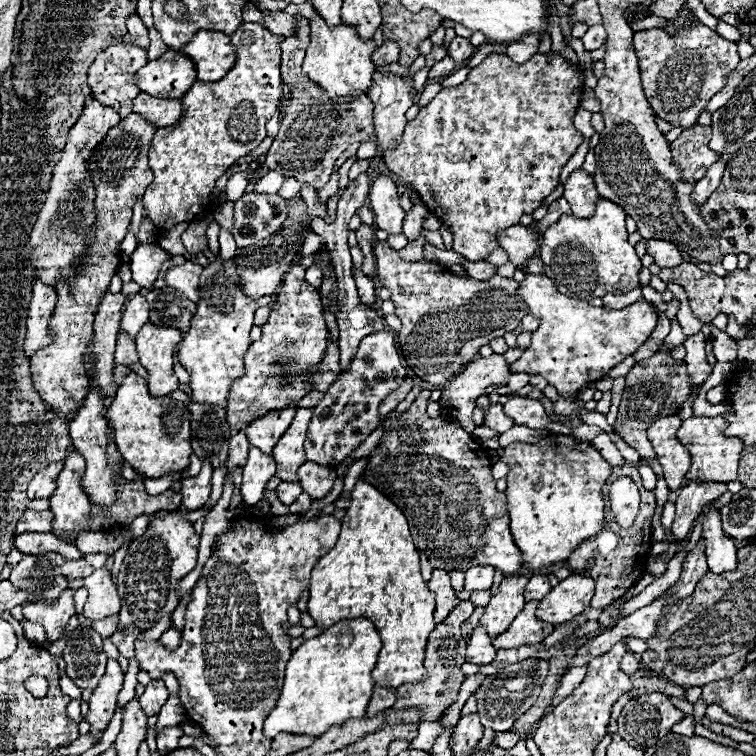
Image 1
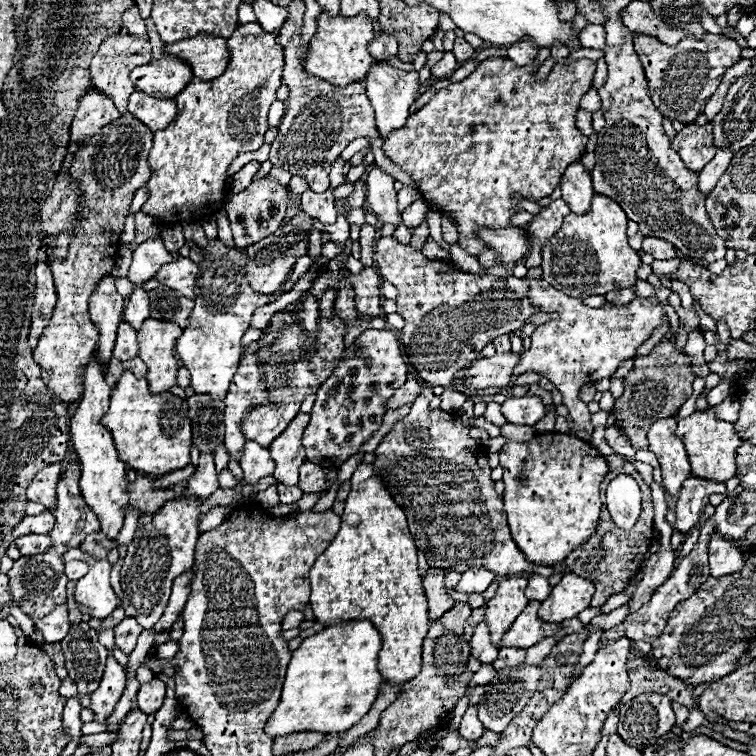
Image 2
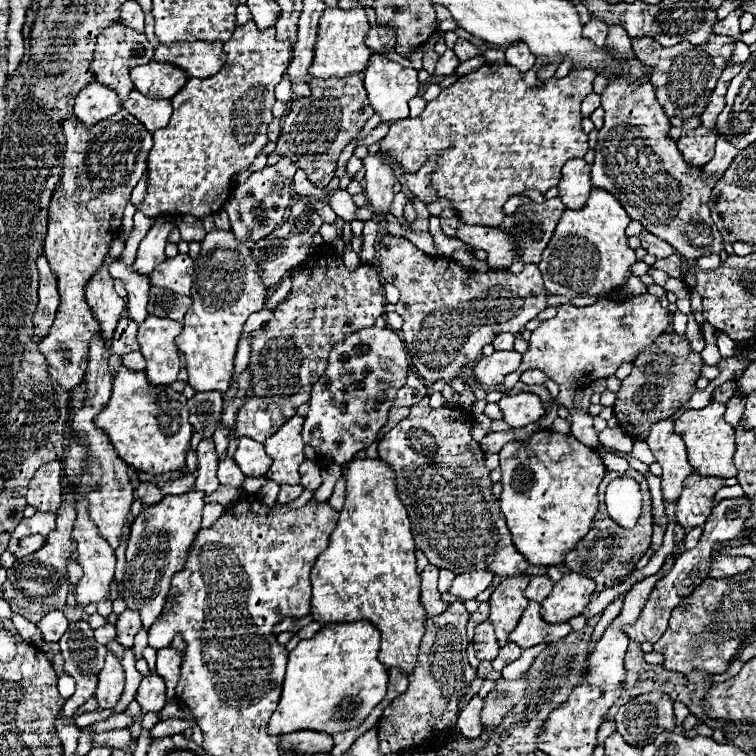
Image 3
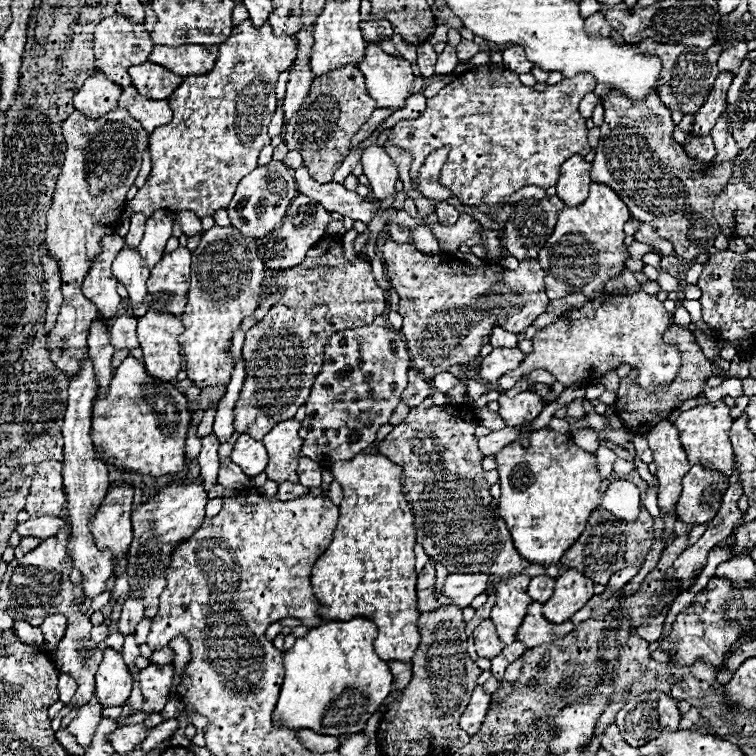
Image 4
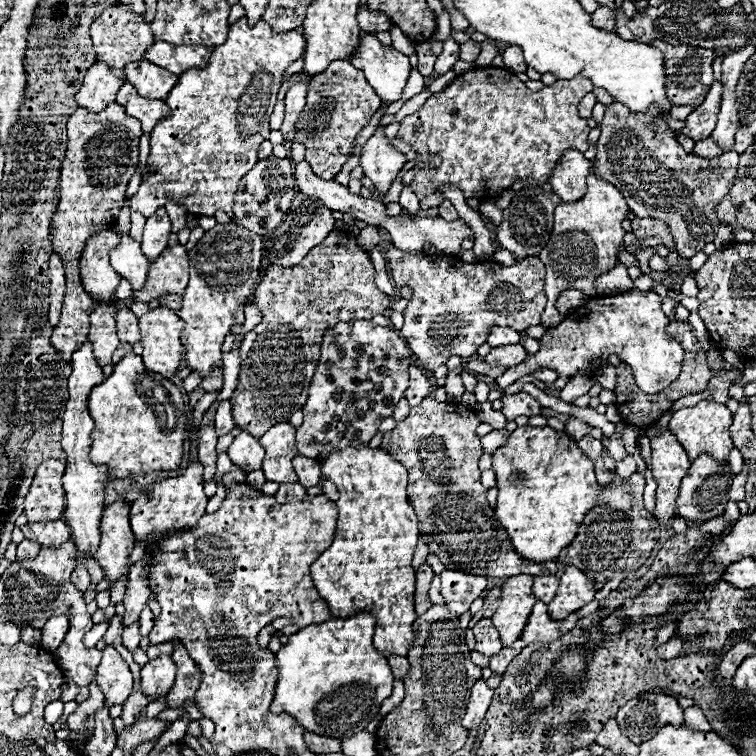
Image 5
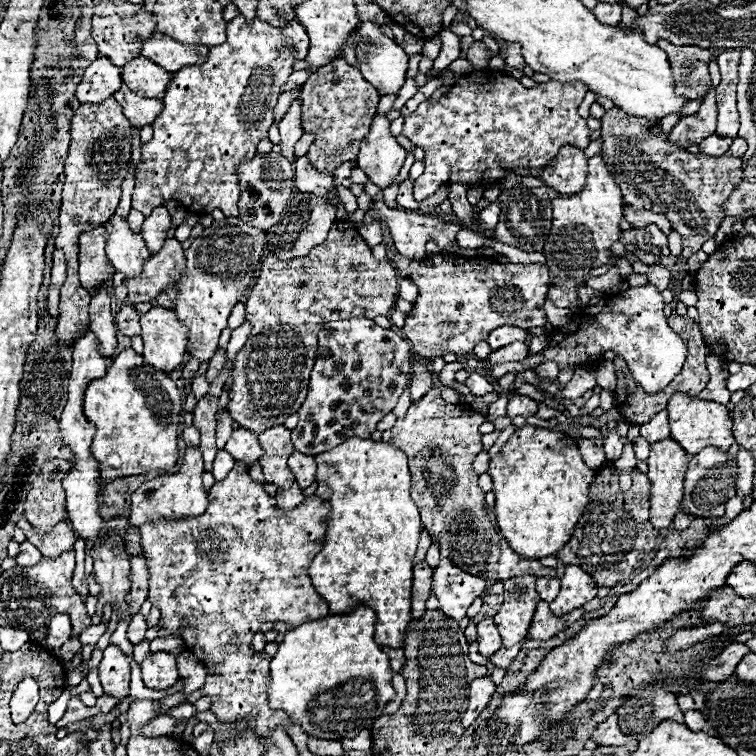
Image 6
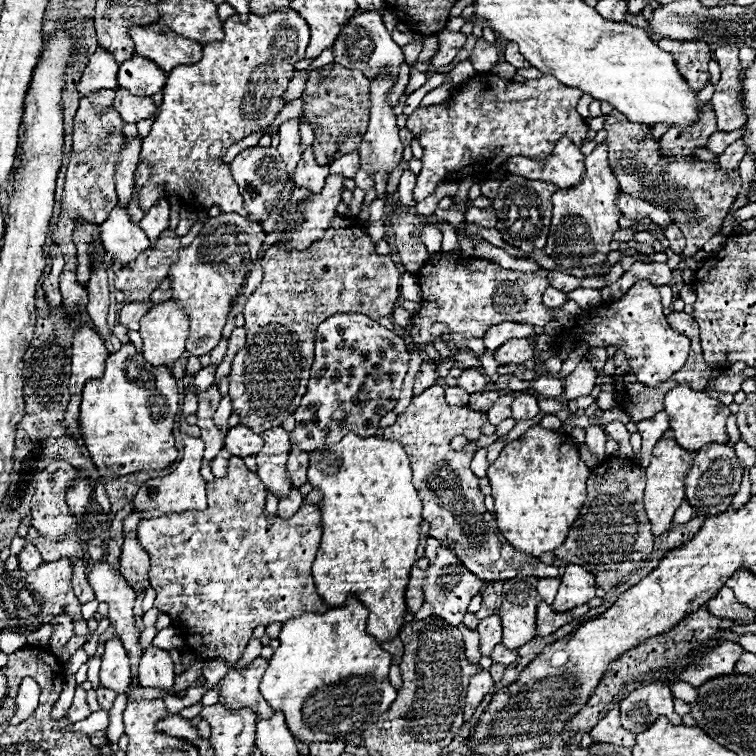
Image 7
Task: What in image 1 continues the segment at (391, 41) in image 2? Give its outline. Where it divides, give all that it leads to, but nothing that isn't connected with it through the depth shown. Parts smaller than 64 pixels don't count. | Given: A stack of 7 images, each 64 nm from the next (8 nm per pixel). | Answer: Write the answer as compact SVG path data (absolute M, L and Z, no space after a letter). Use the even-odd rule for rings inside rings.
M384 42L382 46L378 46L374 52L372 52L372 62L378 66L378 68L384 68L388 66L390 62L396 62L398 60L398 54L400 54L400 48L396 42Z

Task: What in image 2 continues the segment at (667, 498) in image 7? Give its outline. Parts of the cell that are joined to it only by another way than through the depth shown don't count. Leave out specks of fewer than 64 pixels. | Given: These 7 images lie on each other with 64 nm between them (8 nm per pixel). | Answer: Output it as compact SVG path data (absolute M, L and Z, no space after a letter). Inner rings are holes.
M660 418L650 426L648 448L658 456L662 468L662 484L668 494L678 496L684 478L692 474L682 440L674 434L676 418Z

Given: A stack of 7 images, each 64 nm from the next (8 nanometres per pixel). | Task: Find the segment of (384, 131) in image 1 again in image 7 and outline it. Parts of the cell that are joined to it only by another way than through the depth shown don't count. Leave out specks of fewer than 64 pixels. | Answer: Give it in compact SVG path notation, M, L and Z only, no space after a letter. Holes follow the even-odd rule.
M370 10L370 12L356 12L348 24L342 26L340 38L336 38L334 46L332 46L332 52L334 52L334 62L342 64L342 66L352 66L360 72L364 72L366 78L376 78L376 72L380 74L380 70L384 66L390 68L392 72L392 78L396 82L398 78L398 68L400 68L400 62L404 60L404 54L400 50L400 46L392 40L390 32L386 30L384 26L384 20L382 20L382 14L376 12L376 10Z

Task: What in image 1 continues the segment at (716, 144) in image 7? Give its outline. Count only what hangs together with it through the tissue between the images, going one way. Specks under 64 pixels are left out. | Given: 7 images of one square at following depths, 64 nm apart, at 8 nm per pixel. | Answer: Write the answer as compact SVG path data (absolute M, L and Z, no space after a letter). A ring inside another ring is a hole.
M692 126L682 130L682 134L670 144L672 156L682 168L682 176L688 182L698 182L708 170L708 164L716 162L718 154L708 148L710 126Z

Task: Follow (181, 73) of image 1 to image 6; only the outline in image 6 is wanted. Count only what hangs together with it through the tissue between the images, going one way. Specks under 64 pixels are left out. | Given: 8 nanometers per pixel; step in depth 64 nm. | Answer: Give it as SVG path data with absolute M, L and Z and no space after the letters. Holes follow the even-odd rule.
M134 58L122 68L122 82L144 98L162 98L172 74L150 62L148 58Z

